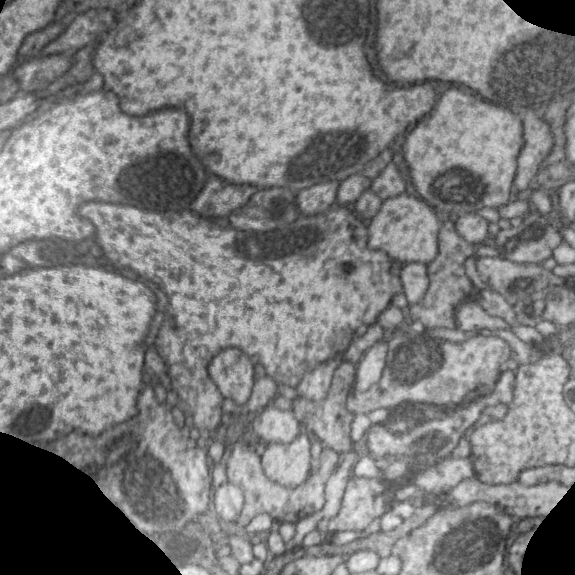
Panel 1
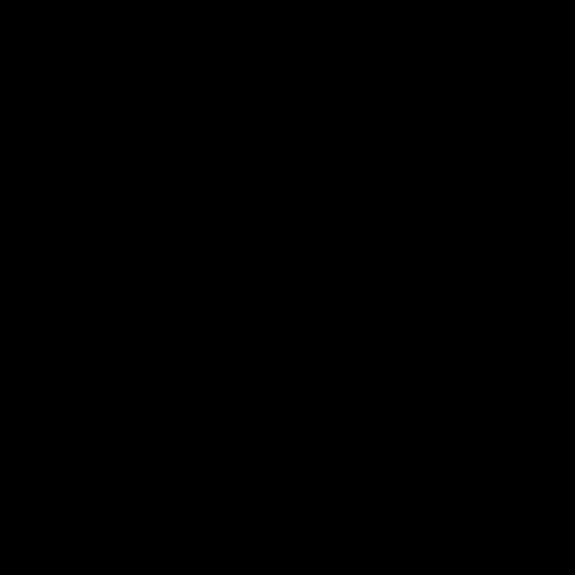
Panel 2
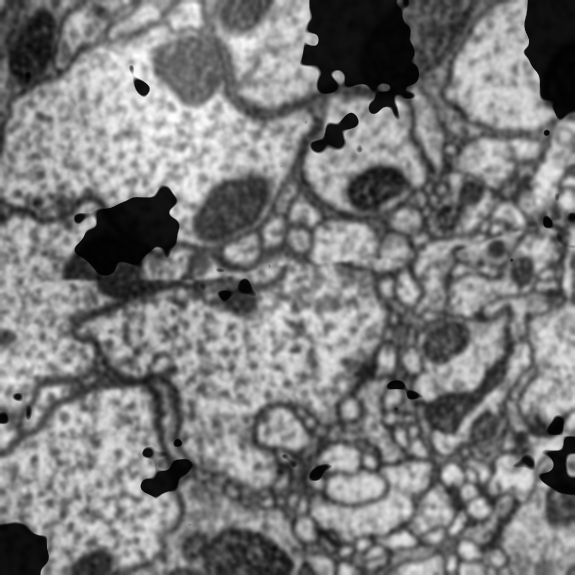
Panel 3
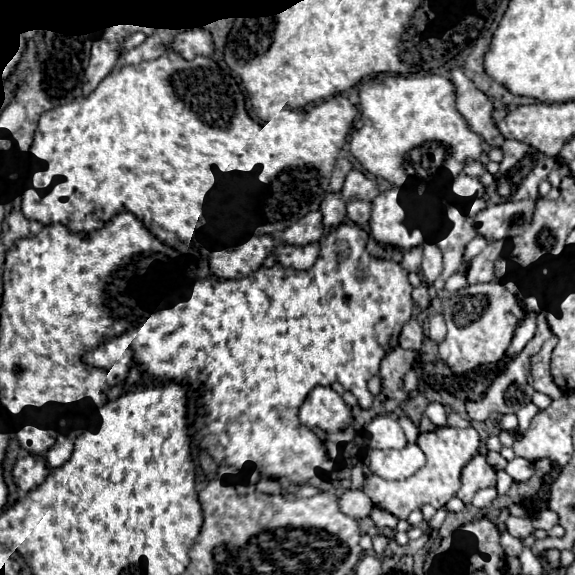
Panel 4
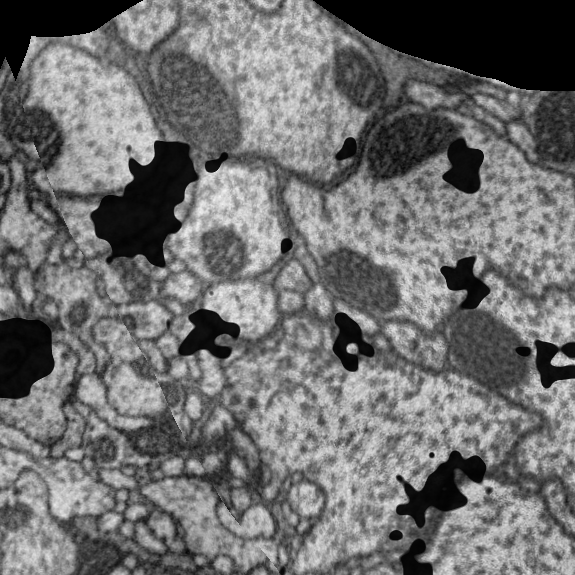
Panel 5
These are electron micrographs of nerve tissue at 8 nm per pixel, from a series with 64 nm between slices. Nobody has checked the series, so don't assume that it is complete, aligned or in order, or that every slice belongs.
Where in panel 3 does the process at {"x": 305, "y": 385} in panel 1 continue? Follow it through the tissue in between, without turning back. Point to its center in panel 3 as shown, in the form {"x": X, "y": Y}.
{"x": 350, "y": 410}

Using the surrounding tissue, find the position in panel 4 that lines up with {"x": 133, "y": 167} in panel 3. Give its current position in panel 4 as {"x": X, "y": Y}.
{"x": 171, "y": 181}

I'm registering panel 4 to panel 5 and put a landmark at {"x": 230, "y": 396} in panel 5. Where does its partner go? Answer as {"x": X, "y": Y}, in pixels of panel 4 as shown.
{"x": 402, "y": 312}

